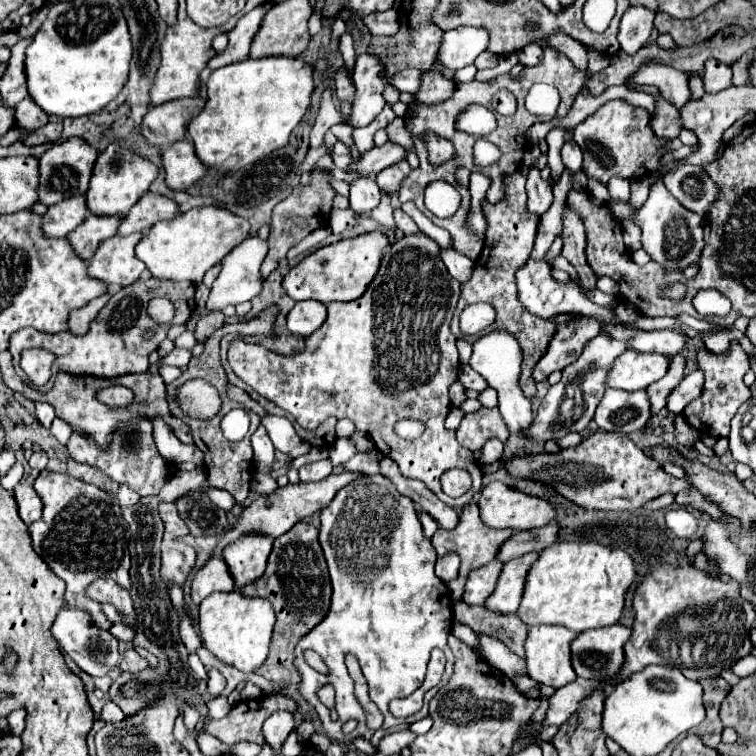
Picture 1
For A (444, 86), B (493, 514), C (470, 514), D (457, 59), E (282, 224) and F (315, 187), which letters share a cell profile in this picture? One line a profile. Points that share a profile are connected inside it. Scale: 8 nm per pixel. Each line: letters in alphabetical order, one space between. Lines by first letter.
A
B
C
D
E F

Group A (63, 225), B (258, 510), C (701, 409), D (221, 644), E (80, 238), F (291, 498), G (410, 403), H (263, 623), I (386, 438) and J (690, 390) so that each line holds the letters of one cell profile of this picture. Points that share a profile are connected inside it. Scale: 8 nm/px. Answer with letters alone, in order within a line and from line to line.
A
B F
C
D H
E
G I
J

